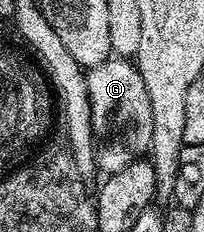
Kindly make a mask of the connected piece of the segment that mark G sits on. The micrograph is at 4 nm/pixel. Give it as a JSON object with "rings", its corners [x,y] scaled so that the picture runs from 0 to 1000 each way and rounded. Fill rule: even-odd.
{"rings":[[[549,241],[520,267],[471,267],[422,306],[426,375],[436,379],[436,448],[446,453],[446,547],[456,569],[480,586],[466,638],[466,711],[510,754],[554,741],[593,741],[593,724],[613,724],[632,707],[686,694],[735,651],[740,608],[750,603],[750,448],[730,448],[730,397],[711,397],[711,345],[691,345],[691,310],[657,263],[627,259],[603,241]],[[505,491],[544,491],[544,513],[505,543]]]}

